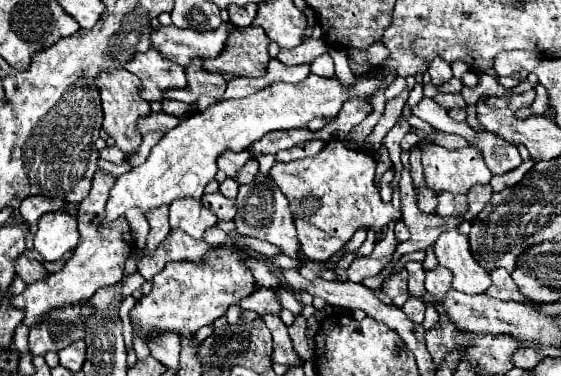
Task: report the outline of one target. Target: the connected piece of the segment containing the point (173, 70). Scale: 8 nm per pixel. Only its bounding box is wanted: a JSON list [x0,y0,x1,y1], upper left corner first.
[127,49,187,101]

